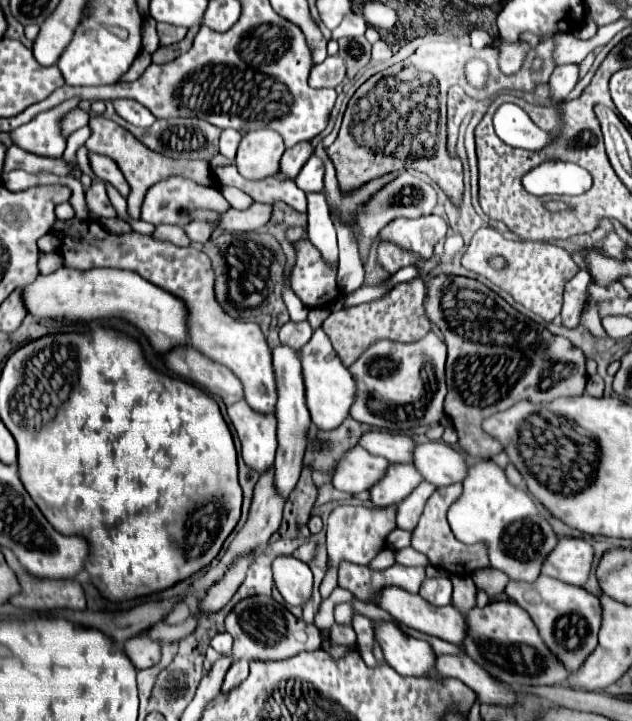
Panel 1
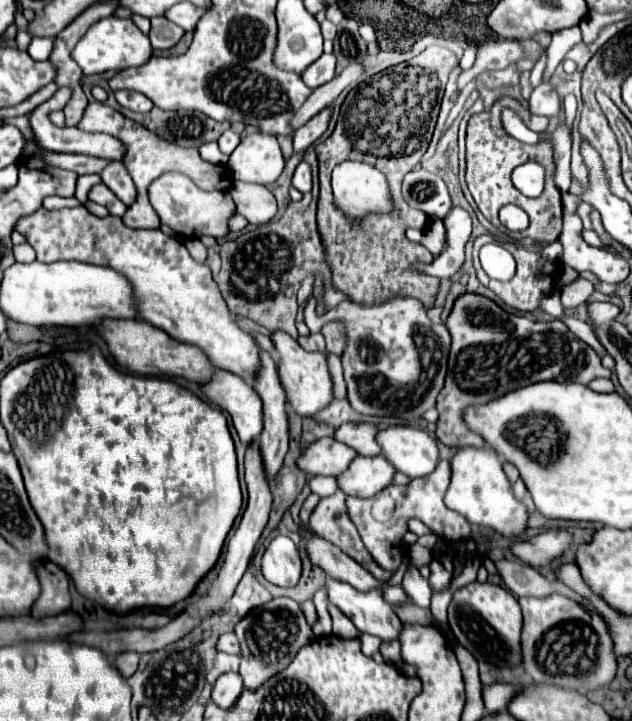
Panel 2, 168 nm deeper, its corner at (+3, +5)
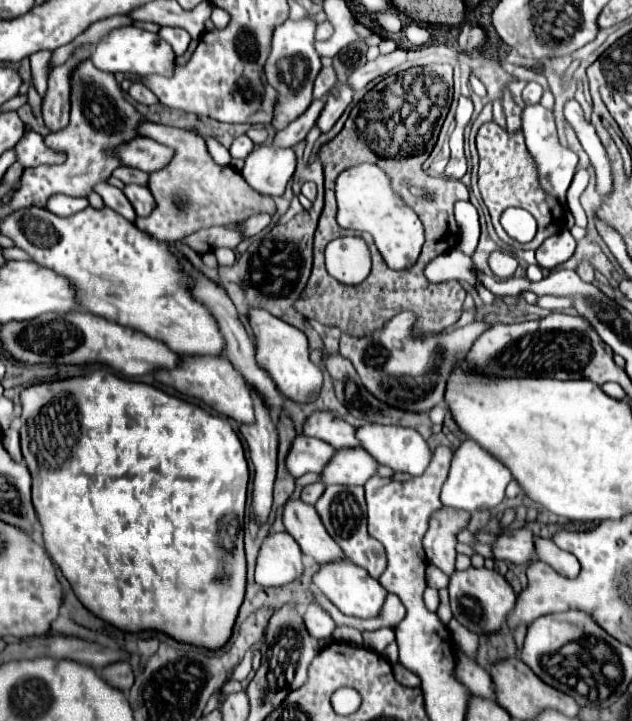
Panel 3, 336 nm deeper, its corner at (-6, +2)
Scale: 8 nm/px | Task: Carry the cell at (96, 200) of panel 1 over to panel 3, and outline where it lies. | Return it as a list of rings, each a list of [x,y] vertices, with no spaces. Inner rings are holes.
[[[101,181],[101,183],[97,183],[95,191],[103,197],[103,201],[105,201],[105,205],[107,205],[109,209],[117,211],[117,213],[123,215],[127,221],[135,221],[137,215],[135,215],[131,203],[125,199],[125,195],[123,195],[121,189],[117,189],[117,187],[113,187],[113,185]]]

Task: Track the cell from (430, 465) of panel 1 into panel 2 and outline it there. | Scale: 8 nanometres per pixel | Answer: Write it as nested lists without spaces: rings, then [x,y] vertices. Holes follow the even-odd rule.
[[[390,426],[386,430],[378,430],[376,442],[380,444],[384,458],[408,478],[430,474],[440,458],[436,440],[420,428]]]

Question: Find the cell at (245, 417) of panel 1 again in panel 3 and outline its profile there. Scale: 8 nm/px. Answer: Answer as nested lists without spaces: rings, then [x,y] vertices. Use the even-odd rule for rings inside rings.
[[[181,355],[185,359],[185,367],[177,367],[177,371],[169,371],[169,375],[155,375],[161,383],[175,387],[177,391],[195,397],[203,403],[207,403],[217,413],[235,419],[243,425],[255,423],[255,409],[253,409],[253,397],[249,391],[249,385],[241,377],[241,373],[231,365],[227,357],[209,357],[209,359],[193,359],[187,355]]]

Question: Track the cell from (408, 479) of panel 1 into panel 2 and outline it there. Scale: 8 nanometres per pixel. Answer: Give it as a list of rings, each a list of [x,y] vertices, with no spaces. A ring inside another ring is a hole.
[[[356,456],[356,460],[352,460],[352,464],[344,470],[342,476],[336,478],[336,482],[348,496],[370,498],[392,484],[394,472],[396,470],[392,464],[388,464],[388,460],[384,460],[384,456]]]

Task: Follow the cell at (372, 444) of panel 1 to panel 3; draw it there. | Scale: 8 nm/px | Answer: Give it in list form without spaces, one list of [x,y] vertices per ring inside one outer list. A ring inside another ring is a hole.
[[[321,411],[321,415],[313,415],[313,419],[309,419],[309,423],[305,423],[305,435],[319,437],[319,439],[327,441],[329,445],[333,445],[335,449],[361,447],[355,433],[357,433],[357,429],[353,425],[349,425],[347,421],[337,419],[333,415],[325,415],[325,411]]]

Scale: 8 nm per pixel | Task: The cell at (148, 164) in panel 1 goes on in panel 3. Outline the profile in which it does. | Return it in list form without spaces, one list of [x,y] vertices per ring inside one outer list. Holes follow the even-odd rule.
[[[141,121],[137,125],[137,135],[151,137],[157,143],[163,143],[173,149],[173,159],[169,161],[169,165],[165,165],[161,171],[149,173],[147,187],[153,193],[155,203],[157,203],[153,213],[147,217],[135,219],[135,225],[141,231],[153,235],[155,239],[165,239],[169,243],[175,243],[177,239],[183,239],[185,235],[191,235],[193,231],[197,231],[201,227],[227,225],[231,221],[247,219],[249,215],[253,215],[257,211],[275,213],[273,199],[253,191],[237,169],[233,169],[229,165],[227,167],[217,165],[211,159],[207,147],[205,147],[205,141],[199,135],[181,131],[177,127],[149,123],[149,121],[145,121],[145,123]],[[173,191],[185,191],[185,195],[189,195],[189,215],[185,215],[185,219],[181,219],[181,215],[177,215],[177,211],[173,211]]]

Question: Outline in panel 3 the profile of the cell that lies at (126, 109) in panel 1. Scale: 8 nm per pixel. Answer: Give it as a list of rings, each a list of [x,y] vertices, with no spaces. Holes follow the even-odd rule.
[[[133,83],[133,87],[129,89],[129,95],[131,95],[131,99],[133,101],[137,101],[137,103],[143,103],[143,105],[155,105],[155,103],[159,103],[157,99],[155,99],[155,95],[145,87],[145,85],[141,85],[141,83]]]

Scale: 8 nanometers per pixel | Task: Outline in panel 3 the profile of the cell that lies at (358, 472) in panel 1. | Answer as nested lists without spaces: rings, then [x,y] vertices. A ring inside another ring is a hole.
[[[297,435],[287,455],[287,469],[293,477],[301,477],[305,473],[321,473],[335,453],[337,449],[321,439]]]

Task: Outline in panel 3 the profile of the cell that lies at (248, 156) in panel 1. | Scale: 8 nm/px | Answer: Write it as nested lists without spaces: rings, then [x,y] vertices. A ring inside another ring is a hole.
[[[257,145],[245,159],[241,175],[255,191],[275,197],[283,195],[289,179],[295,173],[295,165],[297,159],[293,149]]]

